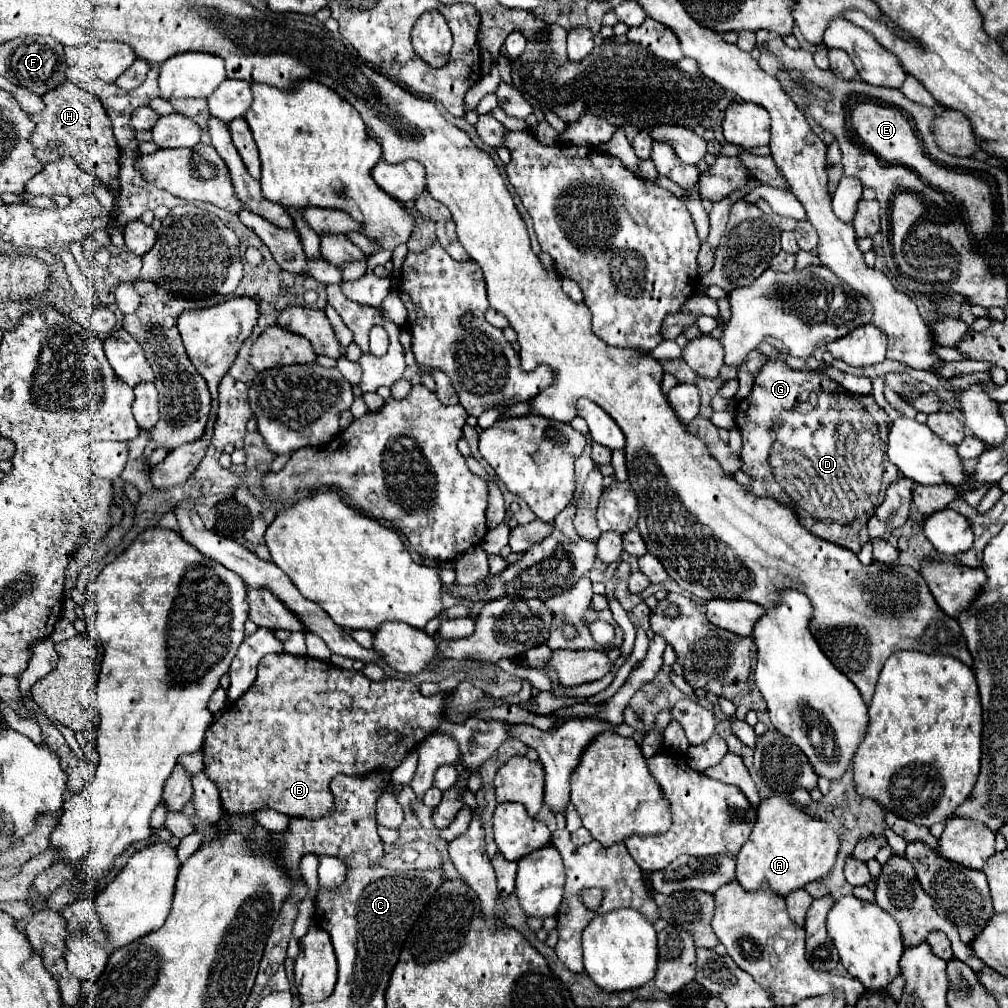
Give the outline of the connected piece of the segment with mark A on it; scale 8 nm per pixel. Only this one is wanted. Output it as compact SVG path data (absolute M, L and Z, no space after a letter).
M770 796L760 802L754 830L736 858L736 880L746 892L768 884L774 894L786 898L790 892L824 878L836 860L838 848L838 836L832 826L810 818L784 798Z

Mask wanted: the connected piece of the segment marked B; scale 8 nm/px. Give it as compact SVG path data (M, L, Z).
M268 654L260 660L258 664L258 676L256 682L248 688L248 692L238 698L224 714L220 720L214 720L214 724L210 726L210 730L206 732L206 742L204 742L204 766L206 766L206 774L210 780L216 782L218 790L220 790L220 800L222 800L222 808L228 812L236 812L236 814L252 814L258 808L272 808L280 814L286 814L290 818L294 816L304 816L304 818L318 818L328 814L328 810L332 808L332 794L330 794L330 780L338 774L368 774L376 768L390 768L394 770L402 758L414 750L424 738L430 736L430 730L434 730L434 722L438 722L438 718L442 716L444 710L444 694L436 694L430 698L424 698L418 690L418 686L414 682L404 682L404 680L396 680L396 678L386 678L382 682L372 682L368 680L362 672L354 672L354 670L342 670L332 666L330 662L320 662L314 660L310 656L292 656L292 654Z

